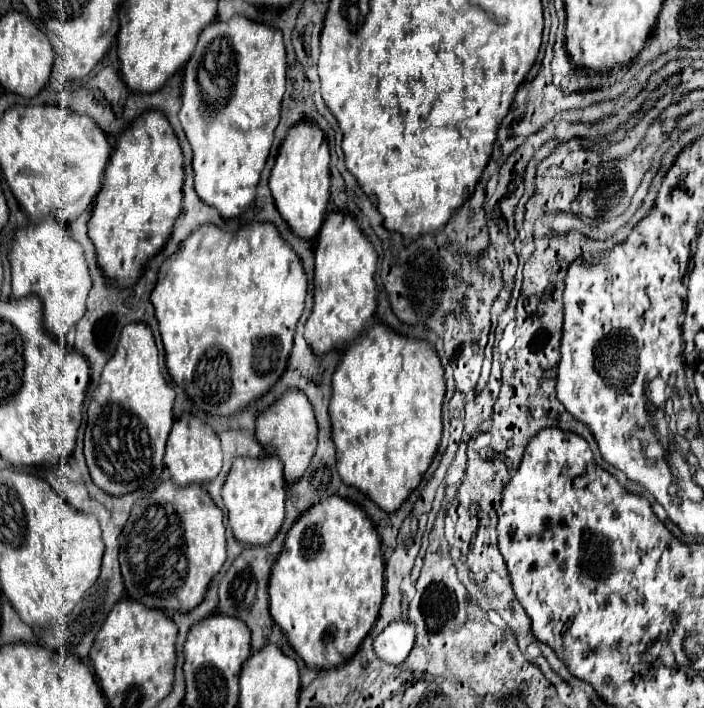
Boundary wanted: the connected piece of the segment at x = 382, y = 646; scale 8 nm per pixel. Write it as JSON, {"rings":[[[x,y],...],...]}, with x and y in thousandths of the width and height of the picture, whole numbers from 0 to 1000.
{"rings":[[[563,874],[537,897],[537,903],[531,903],[534,925],[548,936],[565,939],[580,928],[582,917],[588,914],[588,903],[588,883],[577,874]]]}

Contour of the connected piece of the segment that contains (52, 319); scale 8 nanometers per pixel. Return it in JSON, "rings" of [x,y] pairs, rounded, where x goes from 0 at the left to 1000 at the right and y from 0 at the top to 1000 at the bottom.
{"rings":[[[60,309],[60,315],[40,318],[20,329],[14,346],[17,374],[17,417],[51,417],[60,425],[60,456],[65,468],[92,486],[97,468],[116,451],[122,439],[122,419],[131,405],[119,355],[99,338],[80,309]]]}

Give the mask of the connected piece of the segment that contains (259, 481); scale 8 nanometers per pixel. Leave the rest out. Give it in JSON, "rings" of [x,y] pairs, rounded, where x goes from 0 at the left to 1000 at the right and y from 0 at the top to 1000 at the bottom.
{"rings":[[[392,645],[335,648],[315,688],[315,705],[324,719],[324,742],[335,761],[349,770],[381,770],[403,739],[406,694],[401,654]]]}

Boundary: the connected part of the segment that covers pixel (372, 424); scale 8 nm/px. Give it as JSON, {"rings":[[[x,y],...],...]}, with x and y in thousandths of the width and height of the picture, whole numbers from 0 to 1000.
{"rings":[[[531,456],[520,473],[489,499],[472,535],[472,620],[477,626],[477,660],[491,685],[509,688],[540,719],[563,722],[594,688],[608,665],[628,620],[628,569],[634,558],[631,521],[616,490],[560,470],[545,456]]]}

